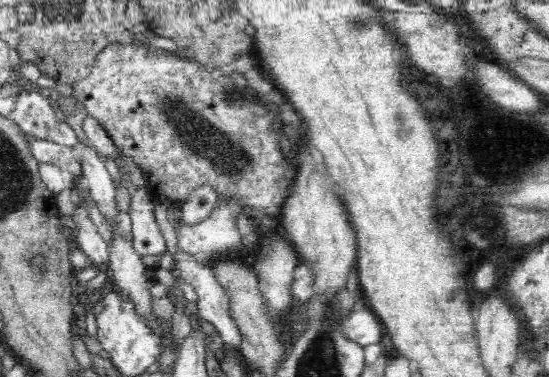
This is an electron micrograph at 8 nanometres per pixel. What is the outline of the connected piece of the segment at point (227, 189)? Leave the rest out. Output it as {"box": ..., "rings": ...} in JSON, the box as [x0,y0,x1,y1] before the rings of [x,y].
{"box":[69,40,289,219],"rings":[[[136,40],[133,44],[129,44],[129,46],[123,46],[118,44],[118,42],[109,44],[109,47],[105,48],[100,56],[97,56],[93,72],[91,72],[87,78],[71,81],[69,86],[71,86],[71,90],[73,90],[73,97],[87,106],[88,114],[100,122],[101,126],[108,132],[115,146],[119,148],[125,156],[129,156],[129,158],[143,170],[144,177],[149,177],[151,186],[146,189],[149,189],[151,196],[155,198],[155,204],[167,200],[169,204],[181,205],[185,197],[196,186],[200,184],[211,184],[217,189],[220,200],[230,199],[231,197],[235,197],[236,199],[239,197],[239,199],[243,201],[243,205],[245,205],[246,212],[252,217],[254,217],[252,210],[258,208],[259,210],[263,210],[264,215],[279,219],[282,202],[289,192],[287,189],[281,189],[281,185],[288,182],[288,180],[285,180],[285,176],[287,176],[287,172],[289,172],[289,165],[283,166],[281,161],[283,157],[289,160],[289,154],[287,151],[280,150],[278,145],[278,128],[274,126],[274,122],[281,118],[278,118],[276,108],[268,108],[266,104],[258,102],[259,99],[249,91],[243,73],[236,71],[232,74],[225,74],[221,71],[215,71],[214,69],[210,70],[199,62],[189,61],[186,58],[180,57],[176,52],[153,50],[146,46],[146,44],[142,44],[142,41]]]}

